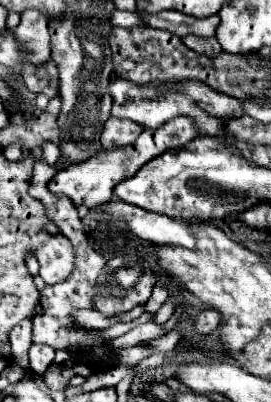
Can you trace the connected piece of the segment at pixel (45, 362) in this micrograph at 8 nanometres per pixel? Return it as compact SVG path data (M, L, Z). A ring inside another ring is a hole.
M32 344L30 346L30 368L36 374L44 374L48 370L48 366L52 364L54 354L56 354L56 350L48 344Z

